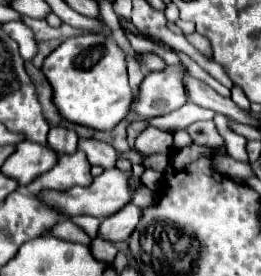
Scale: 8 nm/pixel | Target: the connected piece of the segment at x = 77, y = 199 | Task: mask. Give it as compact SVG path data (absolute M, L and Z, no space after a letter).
M118 168L104 170L100 176L94 178L94 182L90 186L78 186L78 188L70 188L64 192L42 190L36 194L36 200L44 202L44 206L60 212L64 218L74 218L80 214L88 214L94 218L108 218L130 200L130 192L128 192L128 178L130 176L132 176L132 172L122 172Z

